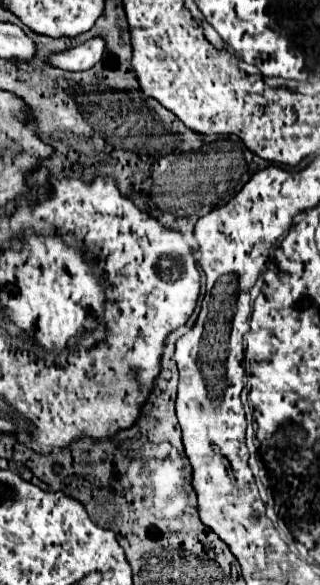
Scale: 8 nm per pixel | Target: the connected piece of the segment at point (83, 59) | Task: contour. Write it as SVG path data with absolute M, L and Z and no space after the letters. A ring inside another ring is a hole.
M92 37L88 41L84 41L78 47L72 47L64 53L52 53L48 57L50 65L66 69L66 71L84 71L94 67L100 59L102 53L106 49L106 39L104 37Z

